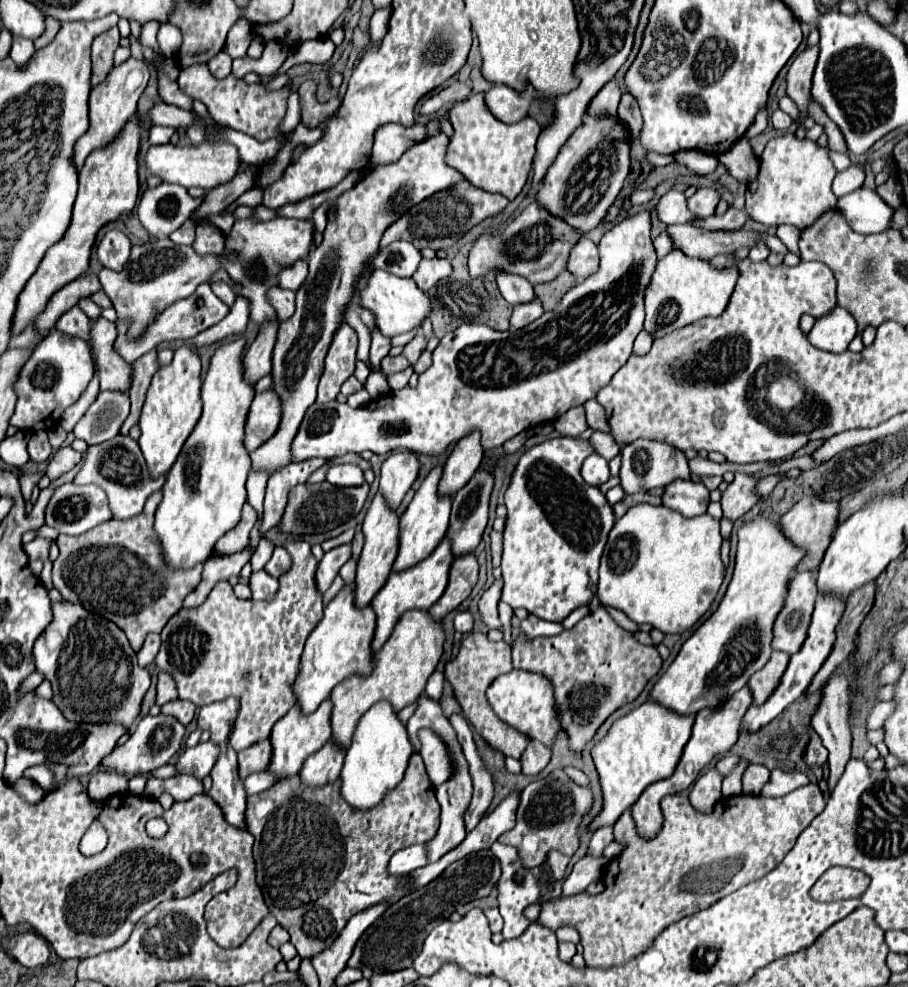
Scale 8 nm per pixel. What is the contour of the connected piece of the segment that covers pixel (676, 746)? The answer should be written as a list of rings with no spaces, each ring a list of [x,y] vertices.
[[[652,700],[644,702],[642,706],[634,708],[630,714],[618,718],[612,724],[608,734],[592,748],[592,760],[600,776],[604,802],[600,814],[588,824],[588,832],[612,826],[624,810],[634,806],[644,788],[648,788],[652,782],[672,776],[690,738],[692,724],[694,716],[678,716],[676,712],[670,712],[668,708]]]

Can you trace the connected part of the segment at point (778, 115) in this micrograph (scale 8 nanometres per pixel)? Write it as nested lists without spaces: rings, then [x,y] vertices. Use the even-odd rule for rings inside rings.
[[[780,108],[772,112],[772,118],[770,118],[770,120],[772,120],[774,128],[776,128],[776,130],[780,130],[780,132],[788,130],[788,128],[790,128],[790,124],[792,124],[792,118],[790,118],[786,112],[782,112]]]

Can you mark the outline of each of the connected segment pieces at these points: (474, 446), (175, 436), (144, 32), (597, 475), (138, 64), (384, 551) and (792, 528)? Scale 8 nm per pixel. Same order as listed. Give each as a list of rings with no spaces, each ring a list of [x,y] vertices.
[[[474,432],[474,434],[468,434],[466,438],[462,438],[454,446],[452,454],[448,456],[442,478],[438,482],[440,496],[452,496],[462,486],[466,486],[466,482],[470,482],[470,478],[476,474],[480,460],[482,460],[480,434]]]
[[[180,346],[174,352],[174,360],[168,366],[162,366],[154,374],[144,408],[142,408],[142,416],[140,416],[142,434],[138,440],[152,478],[158,478],[172,468],[176,456],[180,454],[180,448],[184,446],[186,438],[194,430],[196,422],[200,420],[200,414],[202,414],[200,386],[202,386],[200,358],[188,346]]]
[[[150,21],[142,25],[140,43],[143,46],[151,47],[154,52],[158,52],[158,54],[162,54],[162,56],[164,56],[157,42],[157,33],[158,33],[159,27],[160,27],[160,24],[156,21]]]
[[[590,454],[584,464],[582,464],[582,478],[590,484],[590,486],[602,486],[608,478],[610,478],[610,470],[608,470],[608,462],[600,456],[600,454]]]
[[[130,58],[124,64],[116,66],[104,82],[100,82],[96,88],[92,88],[92,92],[90,92],[90,128],[74,144],[74,166],[78,170],[82,170],[84,160],[88,158],[90,152],[94,152],[98,148],[104,148],[118,138],[118,134],[122,132],[126,122],[134,116],[136,102],[138,102],[142,90],[146,88],[148,78],[150,78],[148,66],[142,60]]]
[[[376,494],[376,498],[372,500],[366,512],[362,532],[364,532],[364,550],[358,560],[358,570],[356,570],[356,590],[354,590],[356,608],[366,608],[370,604],[374,594],[384,586],[386,578],[390,576],[394,558],[398,554],[398,516],[394,510],[386,506],[380,494]]]
[[[816,496],[802,498],[790,512],[786,512],[780,518],[778,524],[780,524],[780,530],[784,532],[784,536],[790,542],[794,542],[796,548],[804,550],[804,558],[796,566],[796,572],[818,568],[818,562],[822,562],[822,554],[826,552],[826,546],[830,544],[832,530],[836,526],[836,518],[838,518],[838,502],[826,502],[826,500],[820,500]]]

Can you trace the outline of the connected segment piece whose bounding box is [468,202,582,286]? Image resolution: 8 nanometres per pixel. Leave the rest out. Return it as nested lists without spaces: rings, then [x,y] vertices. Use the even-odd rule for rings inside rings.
[[[532,202],[528,208],[516,216],[502,234],[482,234],[470,250],[468,268],[470,274],[482,276],[488,270],[510,270],[514,274],[524,276],[534,286],[554,280],[562,270],[566,270],[568,256],[574,244],[582,238],[580,230],[574,230],[564,218],[550,214],[538,202]]]

